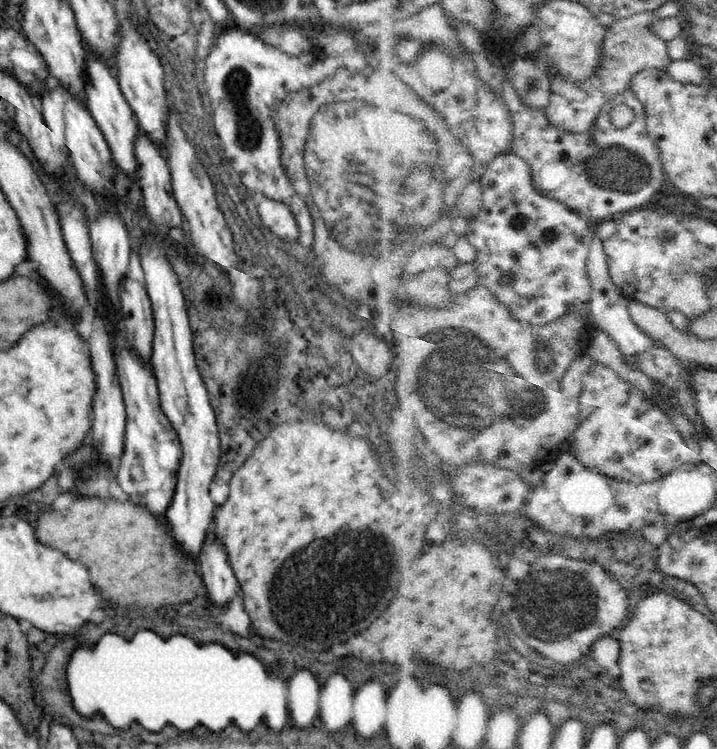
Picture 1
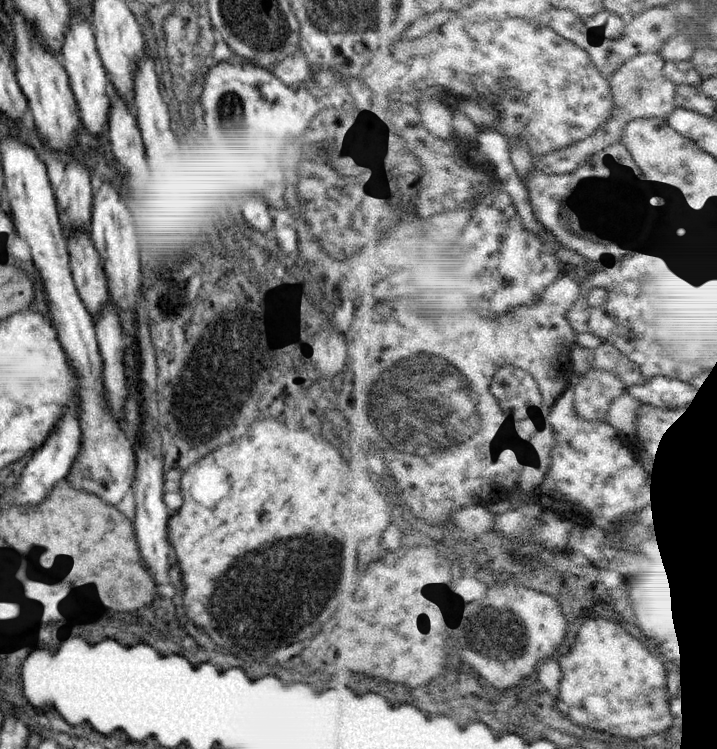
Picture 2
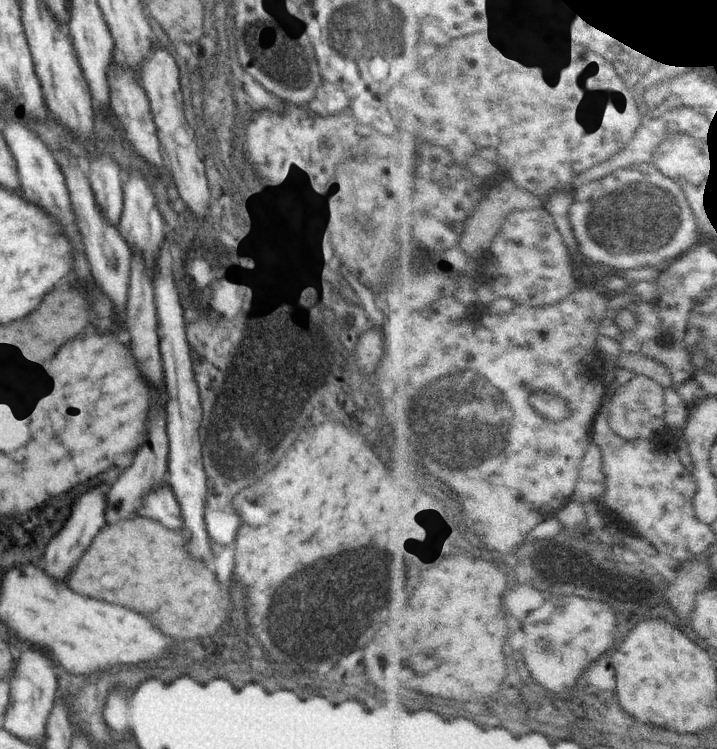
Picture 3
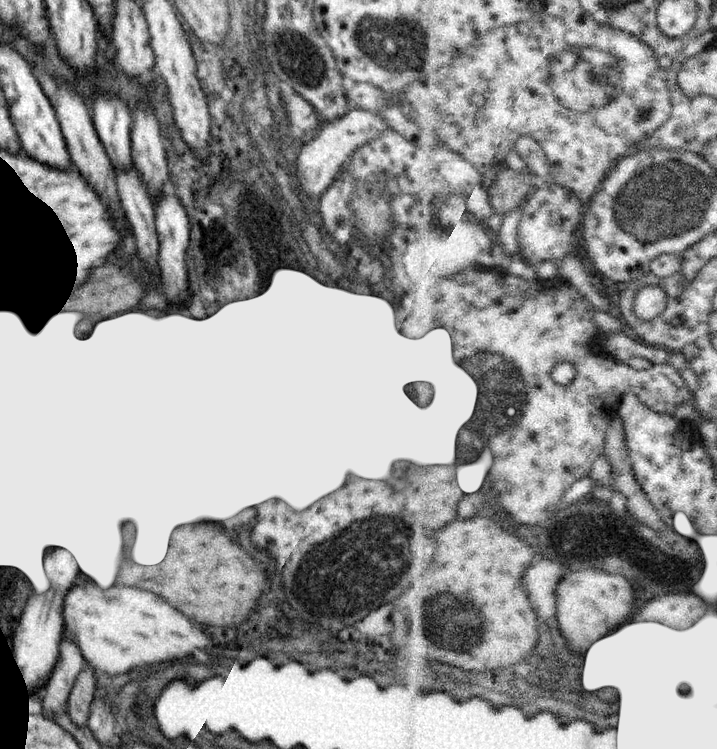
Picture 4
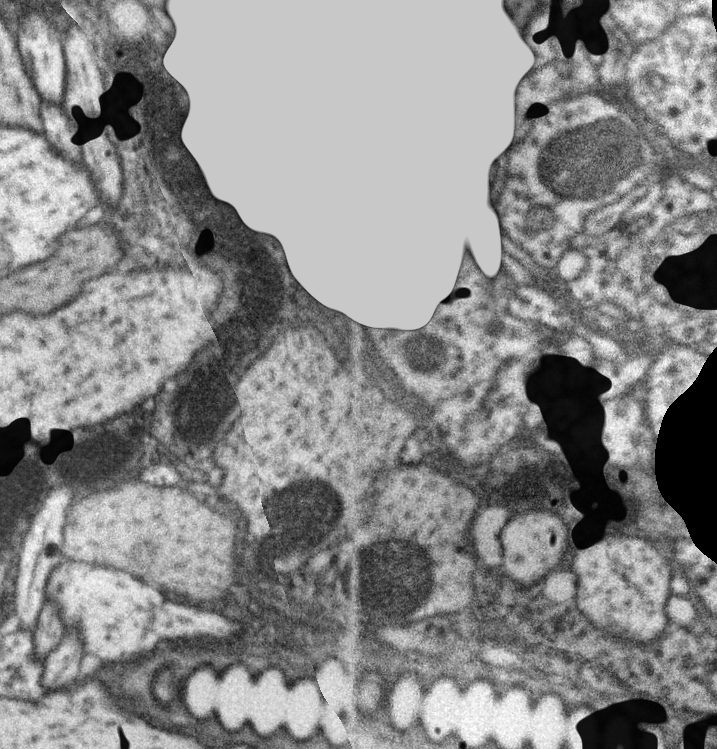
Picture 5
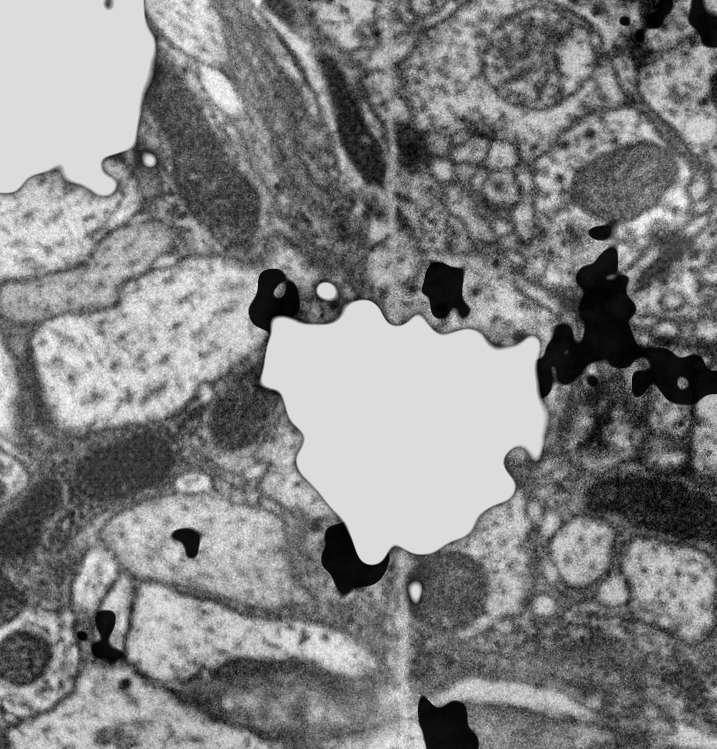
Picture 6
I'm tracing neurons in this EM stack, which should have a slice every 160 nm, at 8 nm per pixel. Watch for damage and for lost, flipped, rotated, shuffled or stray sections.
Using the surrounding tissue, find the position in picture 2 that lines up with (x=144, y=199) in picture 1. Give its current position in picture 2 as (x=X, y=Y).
(x=130, y=213)

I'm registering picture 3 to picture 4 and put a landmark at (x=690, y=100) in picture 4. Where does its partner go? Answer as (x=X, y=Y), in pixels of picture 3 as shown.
(x=658, y=118)

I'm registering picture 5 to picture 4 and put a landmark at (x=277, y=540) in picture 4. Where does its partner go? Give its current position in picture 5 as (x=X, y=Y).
(x=236, y=511)

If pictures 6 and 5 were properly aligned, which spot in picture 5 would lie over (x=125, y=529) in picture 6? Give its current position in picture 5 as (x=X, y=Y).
(x=91, y=516)

